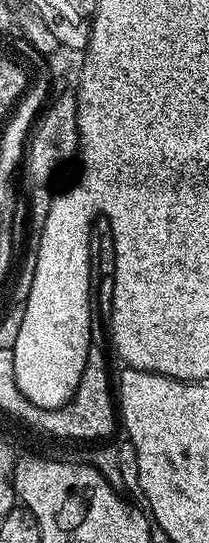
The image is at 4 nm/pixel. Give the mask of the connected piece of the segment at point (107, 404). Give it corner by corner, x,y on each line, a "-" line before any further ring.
89,346
88,360
82,369
78,389
74,397
64,407
55,411
36,409
36,421
33,428
37,432
45,431
48,435
57,435
60,439
92,439
88,441
107,440
108,434
118,427
118,407
114,402
114,379
108,376
108,363
104,360
104,347

